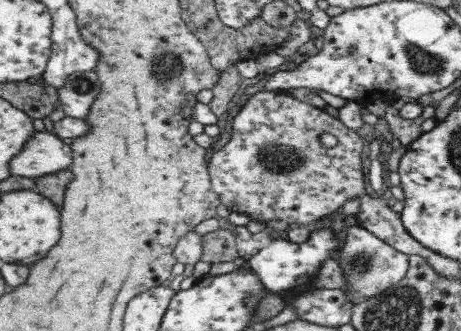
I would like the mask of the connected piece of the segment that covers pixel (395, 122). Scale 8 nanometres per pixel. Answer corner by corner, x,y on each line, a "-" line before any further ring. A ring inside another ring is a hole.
388,104
386,110
383,111
383,117
393,138
397,138
400,144
406,146
421,134
419,127
421,127
424,120
434,117
434,109
435,106
426,105
421,108
421,114
418,117
404,119
399,116
398,110

